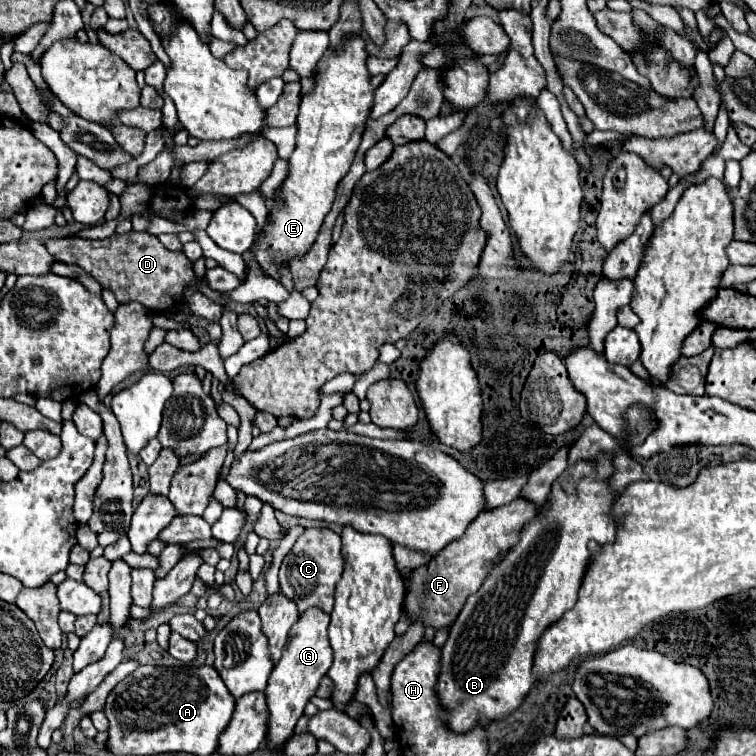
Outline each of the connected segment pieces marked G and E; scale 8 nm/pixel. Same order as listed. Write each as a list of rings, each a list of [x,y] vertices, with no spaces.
[[[309,608],[307,612],[303,612],[303,616],[299,616],[299,620],[293,624],[293,628],[289,632],[285,652],[283,652],[281,660],[275,664],[273,674],[269,676],[269,684],[265,688],[265,696],[267,696],[267,704],[269,704],[267,738],[269,738],[271,746],[277,746],[291,736],[297,720],[303,716],[303,708],[307,706],[311,696],[315,696],[321,678],[331,668],[333,652],[331,652],[331,644],[329,644],[329,636],[327,636],[329,620],[331,620],[331,616],[327,612],[323,612],[321,608]]]
[[[353,38],[337,50],[327,50],[317,64],[313,92],[301,100],[297,118],[297,146],[289,158],[289,176],[281,184],[285,208],[271,210],[271,222],[267,222],[263,232],[257,236],[257,244],[253,246],[257,250],[257,262],[273,278],[277,278],[275,262],[289,264],[293,258],[309,252],[323,218],[331,210],[337,182],[347,174],[359,148],[361,134],[373,106],[373,90],[369,86],[371,76],[365,68],[365,60],[367,52],[363,38]]]

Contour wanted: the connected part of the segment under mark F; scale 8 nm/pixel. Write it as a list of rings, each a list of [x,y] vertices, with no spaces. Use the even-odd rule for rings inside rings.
[[[517,498],[493,510],[483,510],[473,524],[465,530],[461,540],[445,546],[427,566],[411,570],[411,582],[407,584],[405,606],[411,620],[421,618],[427,626],[449,626],[459,614],[465,600],[481,588],[489,572],[507,556],[507,552],[519,542],[521,530],[537,516],[537,504],[529,498]]]

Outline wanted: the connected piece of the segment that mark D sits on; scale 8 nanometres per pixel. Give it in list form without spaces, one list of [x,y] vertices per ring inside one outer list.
[[[127,232],[113,234],[105,240],[85,240],[85,238],[61,238],[49,240],[45,244],[53,258],[65,264],[81,266],[89,276],[93,276],[105,290],[111,290],[119,304],[139,302],[149,312],[165,312],[183,300],[185,288],[199,290],[201,284],[207,284],[207,278],[199,278],[193,270],[193,262],[183,252],[167,250],[157,236],[149,232]]]

